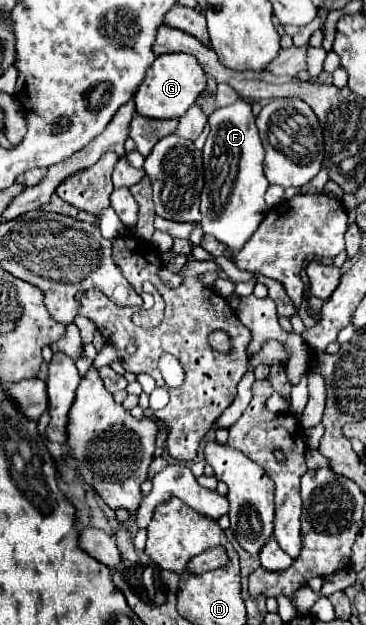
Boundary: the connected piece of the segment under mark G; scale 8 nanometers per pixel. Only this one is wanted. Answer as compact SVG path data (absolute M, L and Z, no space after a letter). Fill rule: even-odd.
M163 54L157 56L157 60L147 70L143 82L139 84L135 92L135 112L145 118L181 118L187 108L195 102L195 98L205 90L207 76L203 74L203 68L191 54Z

